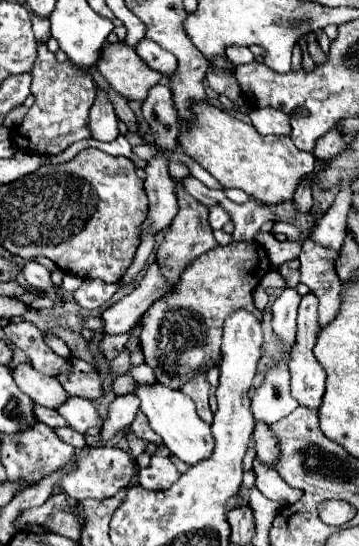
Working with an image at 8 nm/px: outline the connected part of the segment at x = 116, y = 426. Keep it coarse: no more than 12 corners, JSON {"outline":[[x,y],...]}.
{"outline":[[118,396],[102,428],[108,440],[124,432],[138,412],[138,396]]}

